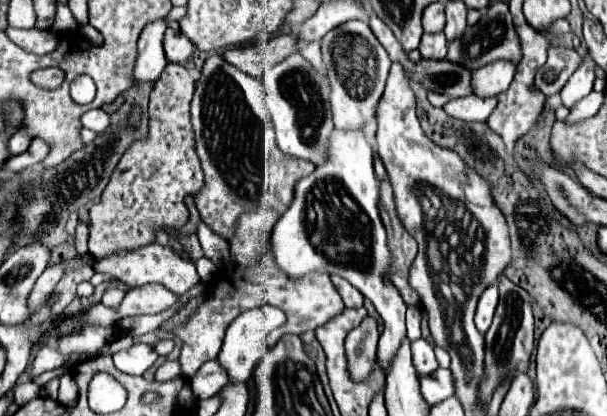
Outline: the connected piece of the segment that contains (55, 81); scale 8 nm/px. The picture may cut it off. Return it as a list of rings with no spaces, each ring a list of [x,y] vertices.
[[[49,67],[49,69],[39,69],[33,73],[33,83],[39,85],[39,87],[45,87],[45,89],[57,89],[63,81],[63,71],[57,69],[57,67]]]

